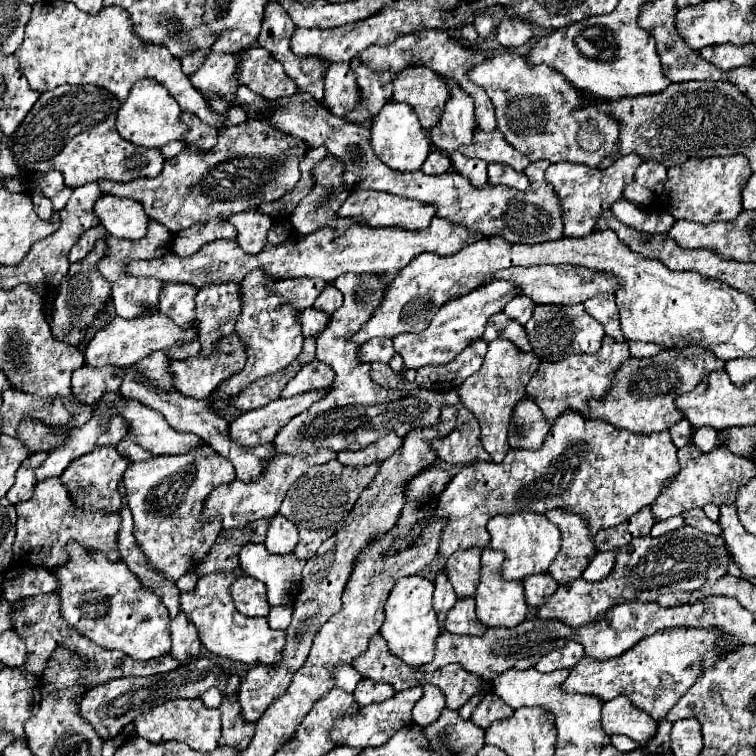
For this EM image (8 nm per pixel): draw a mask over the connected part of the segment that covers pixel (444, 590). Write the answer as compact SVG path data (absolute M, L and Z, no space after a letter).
M444 570L436 576L434 586L436 586L436 590L434 590L434 608L438 610L438 622L442 624L442 622L446 620L448 610L452 608L452 604L456 602L456 598L458 598L458 596L456 596L456 592L452 590L450 582L446 580Z

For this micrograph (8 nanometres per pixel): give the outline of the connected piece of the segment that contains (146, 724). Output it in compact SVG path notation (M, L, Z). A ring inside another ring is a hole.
M188 698L168 700L158 708L152 708L152 712L140 714L134 720L134 728L138 736L156 744L174 740L174 742L184 742L194 750L210 752L218 746L220 738L220 708L206 708L200 700L188 700Z

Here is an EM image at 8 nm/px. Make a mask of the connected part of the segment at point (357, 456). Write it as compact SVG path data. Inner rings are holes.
M388 434L374 444L358 450L358 452L338 452L338 462L350 468L360 468L368 464L382 464L386 458L390 458L398 448L402 446L402 438Z

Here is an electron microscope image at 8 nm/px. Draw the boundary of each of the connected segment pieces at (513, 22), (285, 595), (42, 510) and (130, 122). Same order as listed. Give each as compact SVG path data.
M502 18L500 24L496 26L496 38L502 46L518 48L532 38L532 28L528 22L516 18Z
M246 544L246 548L240 550L240 566L244 568L244 574L264 582L270 606L292 604L296 600L296 592L300 592L300 578L302 578L300 572L304 568L304 560L298 560L294 554L290 556L270 554L262 544Z
M48 478L38 482L32 494L32 500L15 505L17 513L16 538L13 553L21 565L36 568L52 568L66 562L66 552L62 546L68 540L80 542L84 548L100 550L108 556L108 560L118 562L116 552L116 532L120 528L120 516L108 512L90 512L90 514L74 514L74 508L68 498L68 490L58 478Z
M138 80L130 88L128 100L118 110L116 130L122 138L130 140L136 146L162 148L172 140L182 140L186 126L180 122L180 106L162 84L156 84L154 80Z

